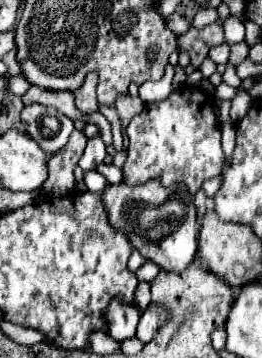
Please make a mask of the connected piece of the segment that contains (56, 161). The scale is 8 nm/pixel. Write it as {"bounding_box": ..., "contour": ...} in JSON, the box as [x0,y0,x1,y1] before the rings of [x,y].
{"bounding_box":[43,128,87,196],"contour":[[[75,128],[69,142],[63,146],[63,150],[59,150],[59,154],[51,154],[47,160],[47,182],[43,184],[43,190],[49,196],[55,194],[73,194],[75,190],[75,176],[73,176],[73,168],[79,162],[85,144],[87,144],[87,136],[83,132],[83,128]]]}

